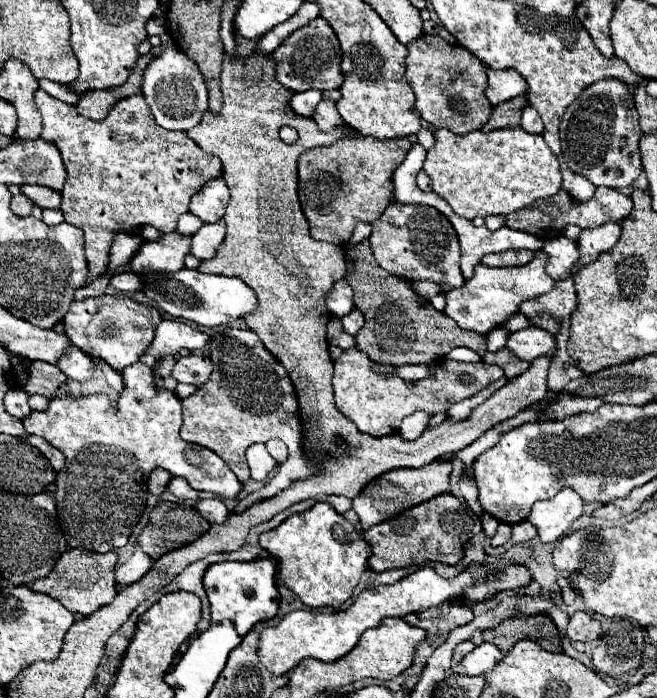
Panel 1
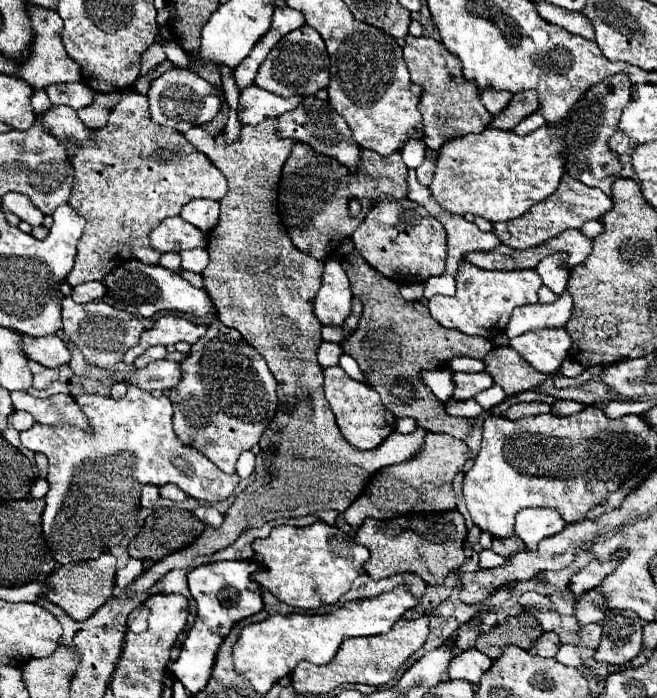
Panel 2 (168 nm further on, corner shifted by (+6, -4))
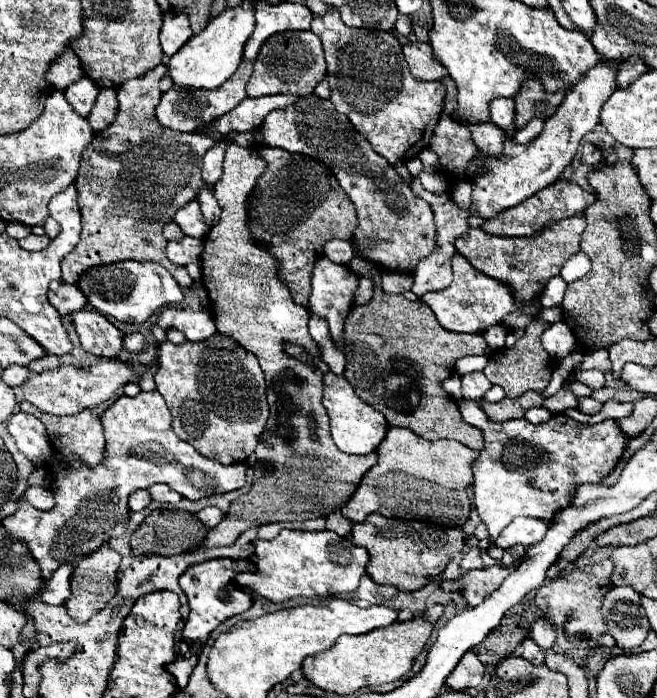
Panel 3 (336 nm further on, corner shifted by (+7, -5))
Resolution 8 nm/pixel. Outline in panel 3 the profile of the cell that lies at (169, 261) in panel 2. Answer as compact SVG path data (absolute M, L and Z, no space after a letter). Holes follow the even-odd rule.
M181 238L171 240L167 244L167 258L177 266L187 266L191 262L199 262L203 252L203 240L199 238Z

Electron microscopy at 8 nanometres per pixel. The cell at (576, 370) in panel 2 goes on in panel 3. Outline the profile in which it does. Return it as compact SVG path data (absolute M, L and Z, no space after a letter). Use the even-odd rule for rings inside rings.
M579 370L577 372L577 380L593 390L599 390L605 386L605 376L599 370Z

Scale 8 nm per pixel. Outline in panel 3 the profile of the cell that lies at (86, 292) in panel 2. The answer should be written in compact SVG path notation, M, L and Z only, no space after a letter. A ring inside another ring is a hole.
M61 284L59 290L49 290L47 300L63 318L85 308L85 296L81 296L81 290L75 284Z

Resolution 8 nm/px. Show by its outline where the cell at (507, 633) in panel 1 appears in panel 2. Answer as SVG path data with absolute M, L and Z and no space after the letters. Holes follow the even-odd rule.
M510 617L506 623L496 625L490 633L478 635L476 649L486 653L490 659L498 659L502 649L508 645L518 645L526 651L532 649L542 633L544 631L540 625L530 627L526 621L522 621L522 617Z

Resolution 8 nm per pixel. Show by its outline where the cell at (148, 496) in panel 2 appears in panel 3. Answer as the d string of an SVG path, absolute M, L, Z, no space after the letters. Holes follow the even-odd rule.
M135 490L131 496L129 496L129 508L131 510L143 510L143 508L147 508L147 504L151 502L151 496L149 496L149 492L147 490Z

